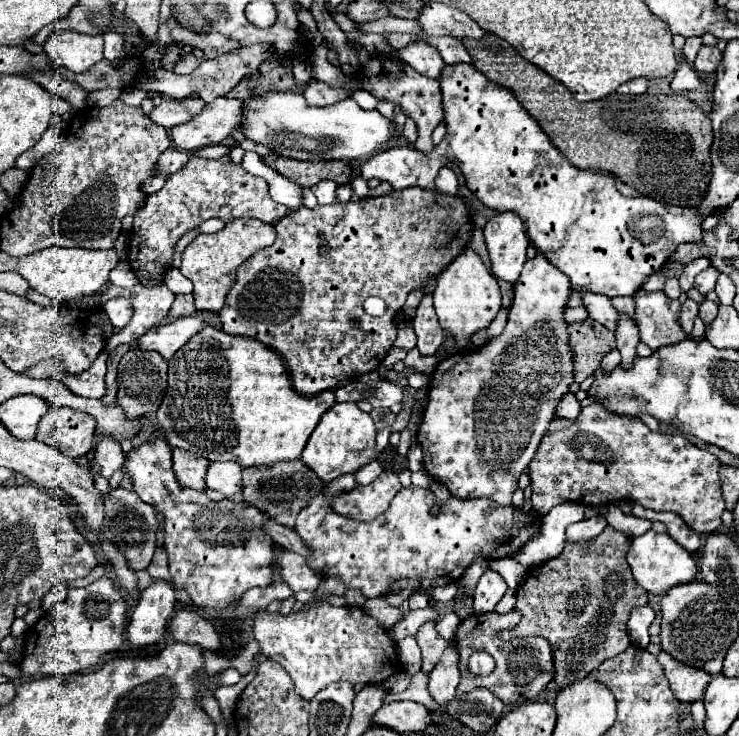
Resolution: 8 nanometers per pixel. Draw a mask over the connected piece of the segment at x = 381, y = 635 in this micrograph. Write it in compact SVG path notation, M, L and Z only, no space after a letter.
M321 600L313 602L307 610L289 612L285 616L279 612L257 610L253 622L253 634L261 652L289 672L297 694L307 700L331 682L381 684L401 670L395 644L389 640L387 630L363 608L333 606Z

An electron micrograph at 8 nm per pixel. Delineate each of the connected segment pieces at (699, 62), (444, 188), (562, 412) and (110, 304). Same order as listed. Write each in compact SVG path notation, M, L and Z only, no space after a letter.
M701 46L693 66L697 72L715 72L721 60L723 60L723 54L719 52L717 46Z
M447 166L443 170L439 170L439 176L437 176L437 192L457 196L457 174L451 168L447 168Z
M569 392L557 404L557 416L563 416L563 418L577 418L579 410L581 410L579 400L573 394L569 394Z
M111 298L103 304L103 310L115 328L125 328L133 316L133 306L127 298Z

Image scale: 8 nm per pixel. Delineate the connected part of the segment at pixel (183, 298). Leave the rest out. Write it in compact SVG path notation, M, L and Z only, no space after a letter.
M177 294L175 302L169 310L169 320L177 320L181 316L193 316L197 312L193 304L193 294Z

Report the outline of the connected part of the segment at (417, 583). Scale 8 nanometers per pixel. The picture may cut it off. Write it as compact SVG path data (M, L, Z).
M401 488L399 494L391 500L389 508L371 522L357 522L353 518L341 516L333 510L331 500L339 498L341 494L319 494L303 508L297 516L295 530L301 540L309 548L307 564L315 574L321 578L337 578L345 584L347 590L359 590L365 598L387 598L391 592L399 590L429 590L437 586L447 586L457 582L463 576L465 568L471 564L475 554L483 554L491 560L513 556L533 534L537 534L541 520L531 512L521 512L513 506L493 506L481 498L465 500L451 498L439 514L431 514L433 506L433 492L429 488Z

